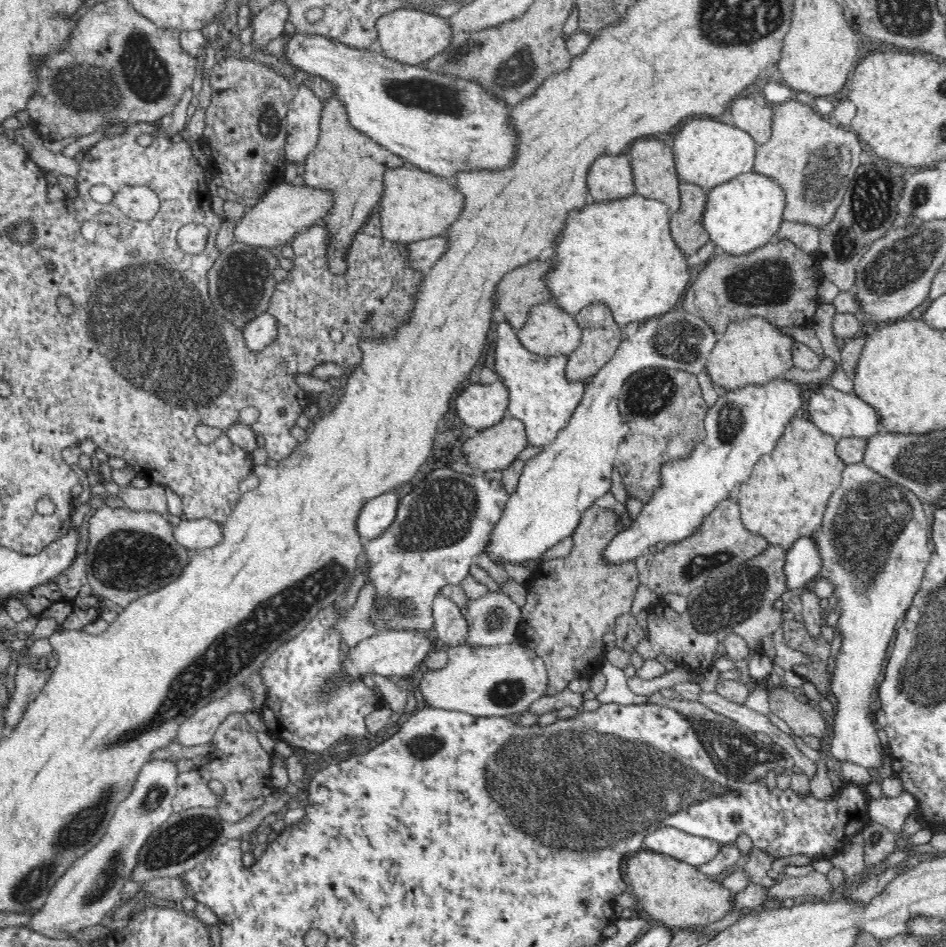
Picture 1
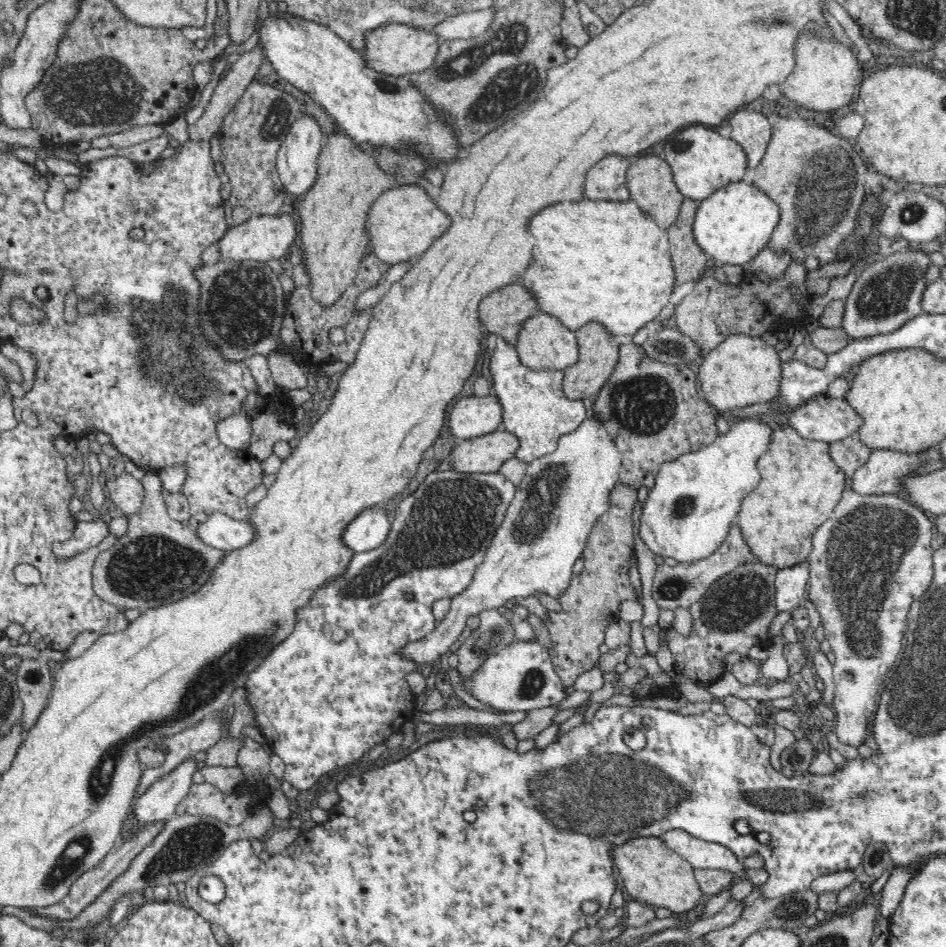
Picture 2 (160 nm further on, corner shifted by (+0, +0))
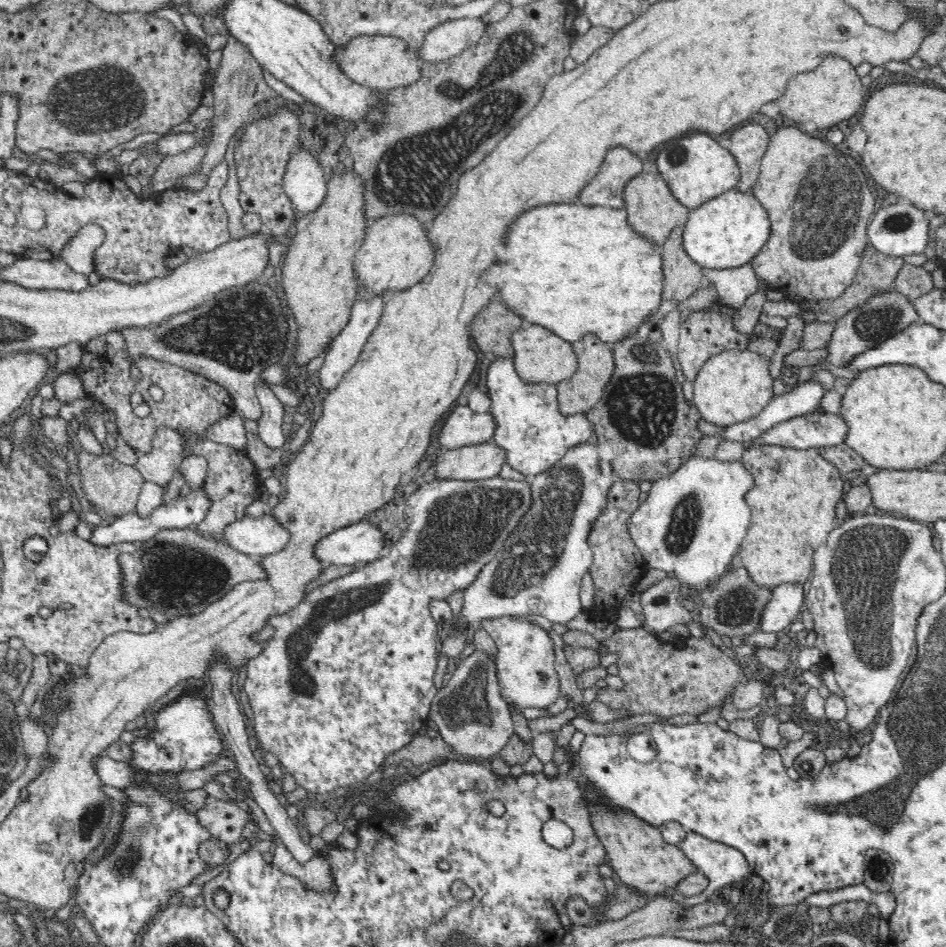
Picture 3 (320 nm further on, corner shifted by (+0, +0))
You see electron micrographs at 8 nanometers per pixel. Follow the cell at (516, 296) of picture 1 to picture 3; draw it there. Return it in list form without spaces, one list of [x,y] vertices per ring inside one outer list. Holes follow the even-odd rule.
[[[492,298],[483,306],[471,323],[471,336],[483,353],[492,352],[500,358],[513,358],[511,334],[522,326],[519,314],[508,310],[503,299]]]

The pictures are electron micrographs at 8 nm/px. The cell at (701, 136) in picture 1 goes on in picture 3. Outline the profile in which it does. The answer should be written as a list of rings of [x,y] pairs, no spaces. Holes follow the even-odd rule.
[[[700,132],[664,143],[664,148],[656,156],[656,166],[674,198],[688,208],[699,207],[711,198],[734,189],[741,177],[735,156],[718,145],[713,136]]]

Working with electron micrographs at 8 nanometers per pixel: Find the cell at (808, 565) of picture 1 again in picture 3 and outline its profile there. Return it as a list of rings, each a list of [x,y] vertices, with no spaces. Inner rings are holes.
[[[784,582],[772,590],[772,598],[762,611],[759,630],[780,632],[798,620],[804,609],[805,589],[802,584]]]

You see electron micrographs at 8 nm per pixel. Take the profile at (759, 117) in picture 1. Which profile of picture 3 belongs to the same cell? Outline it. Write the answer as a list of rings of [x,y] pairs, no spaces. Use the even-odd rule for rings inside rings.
[[[743,123],[733,129],[728,150],[735,156],[741,172],[736,186],[740,192],[748,192],[758,180],[768,143],[766,129],[757,123]]]

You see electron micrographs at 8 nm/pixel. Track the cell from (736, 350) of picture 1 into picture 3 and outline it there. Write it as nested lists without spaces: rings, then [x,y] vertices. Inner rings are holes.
[[[724,350],[720,354],[714,355],[707,360],[702,368],[697,372],[693,385],[693,402],[698,408],[700,417],[714,426],[722,426],[726,429],[729,426],[740,422],[747,422],[758,414],[762,413],[773,398],[772,377],[768,371],[769,361],[752,351],[744,350]]]

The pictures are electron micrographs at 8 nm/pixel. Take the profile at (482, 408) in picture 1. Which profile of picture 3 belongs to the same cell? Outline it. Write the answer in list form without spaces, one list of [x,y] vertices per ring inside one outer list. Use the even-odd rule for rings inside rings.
[[[457,406],[440,428],[442,449],[454,450],[490,442],[496,430],[492,413],[476,414],[468,406]]]

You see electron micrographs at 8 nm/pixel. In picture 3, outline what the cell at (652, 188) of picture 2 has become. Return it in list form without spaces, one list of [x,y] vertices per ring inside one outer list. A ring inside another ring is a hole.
[[[642,170],[638,176],[628,182],[623,190],[623,206],[628,214],[627,221],[630,228],[633,228],[644,238],[649,238],[651,242],[662,247],[670,232],[676,226],[683,226],[688,219],[688,207],[674,198],[665,180],[659,172],[649,174]]]

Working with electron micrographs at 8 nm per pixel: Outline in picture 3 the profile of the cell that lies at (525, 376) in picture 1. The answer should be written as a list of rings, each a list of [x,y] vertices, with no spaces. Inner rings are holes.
[[[496,358],[492,361],[487,371],[488,395],[492,400],[490,413],[494,416],[496,430],[491,439],[493,443],[506,451],[506,460],[510,468],[520,472],[524,477],[531,479],[544,472],[550,471],[566,452],[594,440],[593,425],[585,414],[562,415],[558,407],[556,384],[534,384],[524,382],[516,372],[512,358]]]

